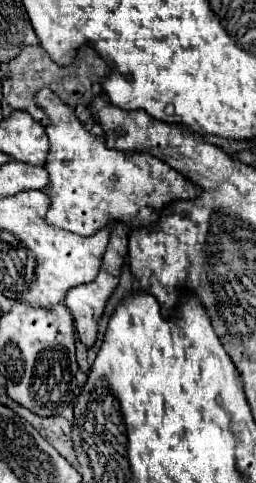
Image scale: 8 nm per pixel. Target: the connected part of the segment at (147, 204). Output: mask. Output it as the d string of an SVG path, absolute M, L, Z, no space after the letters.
M42 88L36 96L38 104L50 116L46 132L50 136L50 154L46 170L50 174L48 196L52 200L46 214L46 222L56 228L80 236L92 236L100 228L112 222L128 226L154 224L162 210L174 200L192 200L198 196L198 186L182 178L176 170L158 162L152 154L126 154L106 146L106 142L80 124L74 110L66 106L48 88Z

